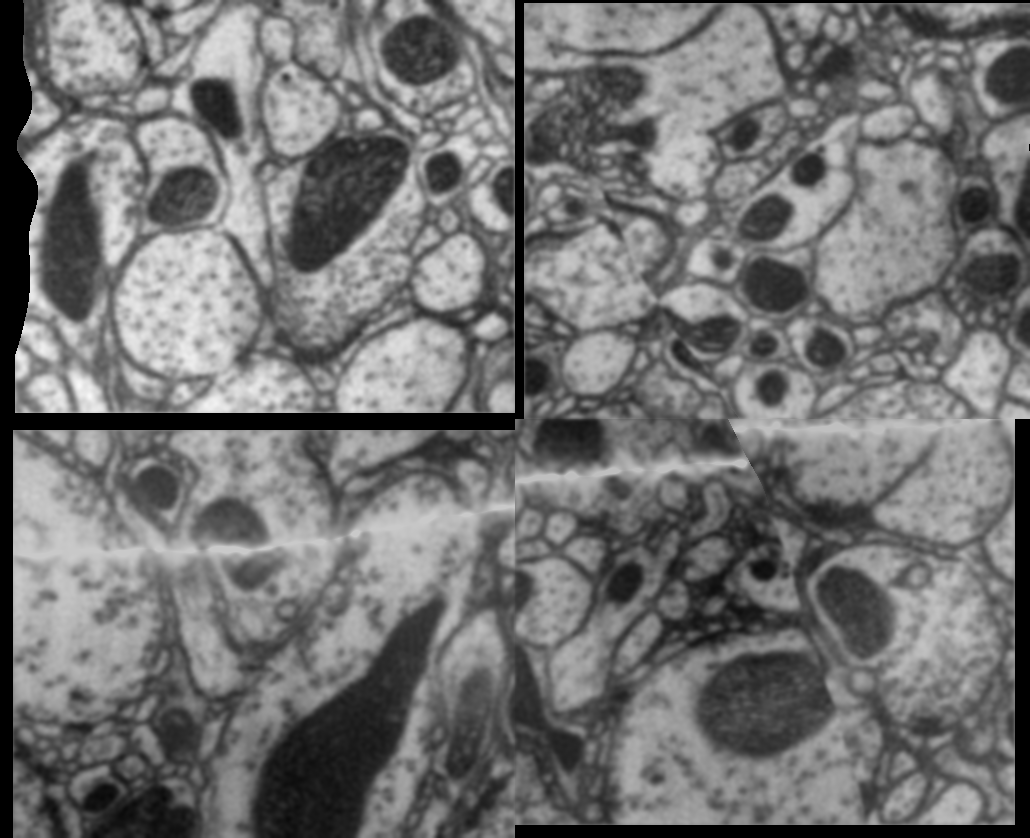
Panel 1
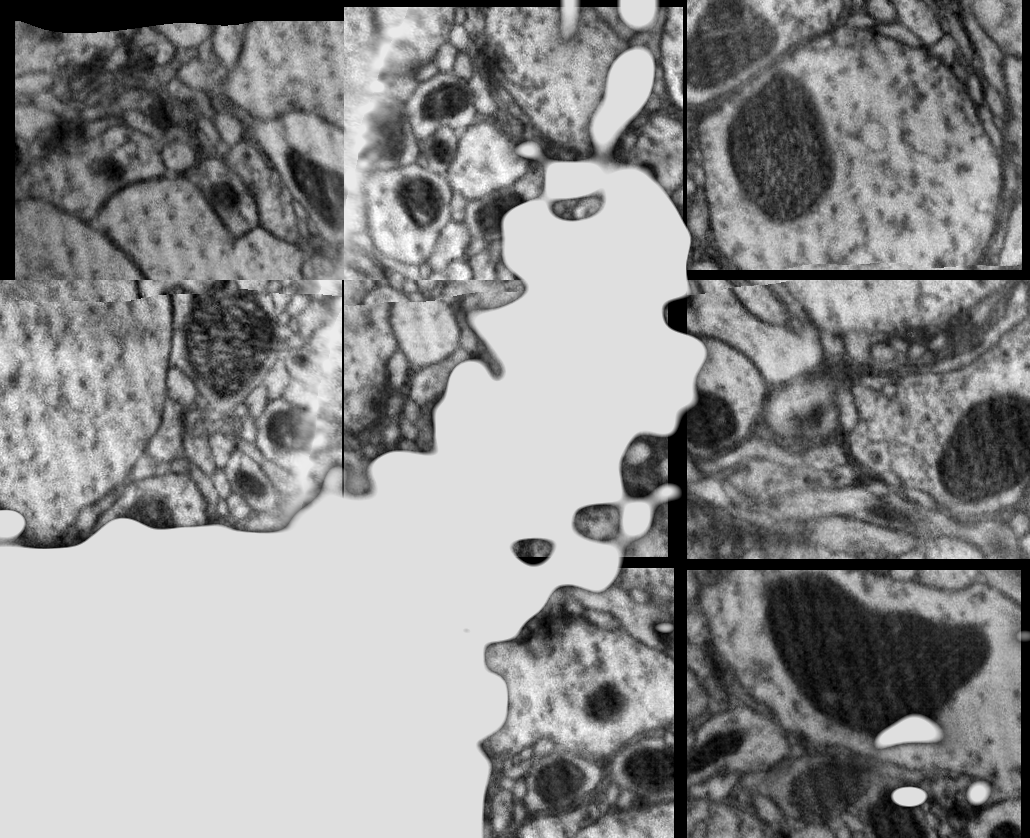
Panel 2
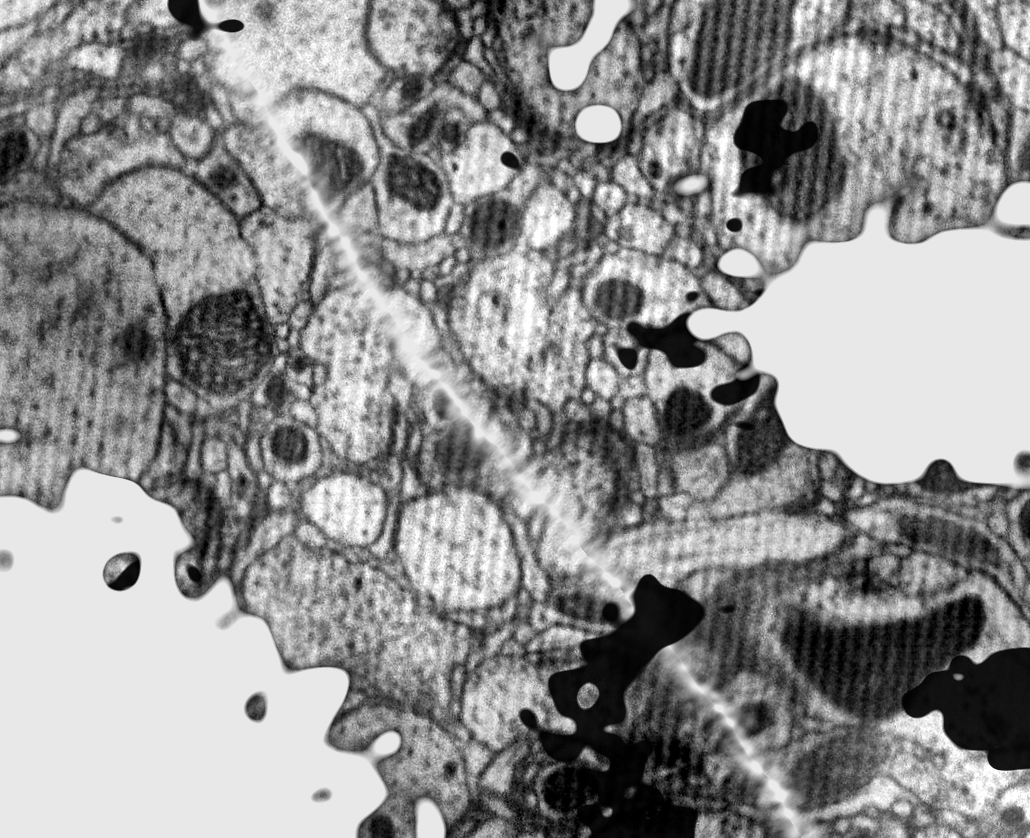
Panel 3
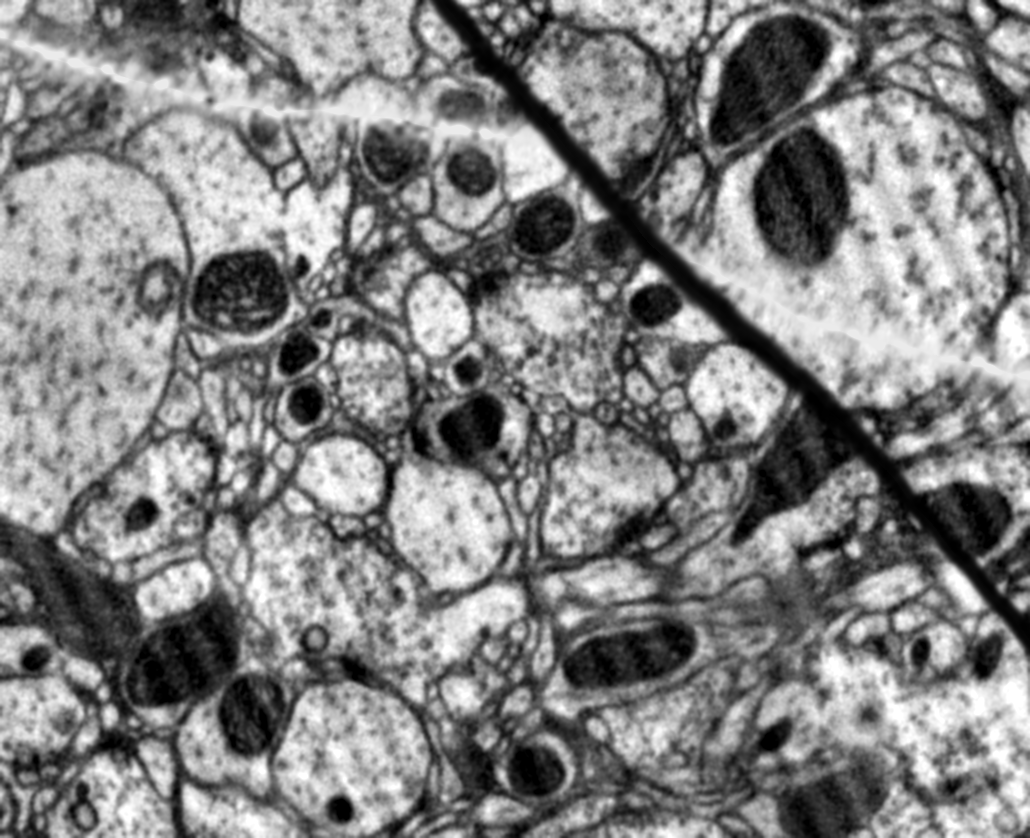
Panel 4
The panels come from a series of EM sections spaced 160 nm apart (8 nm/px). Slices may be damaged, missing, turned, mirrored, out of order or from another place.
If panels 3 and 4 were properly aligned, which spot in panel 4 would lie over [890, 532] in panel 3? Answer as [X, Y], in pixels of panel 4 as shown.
[905, 575]

